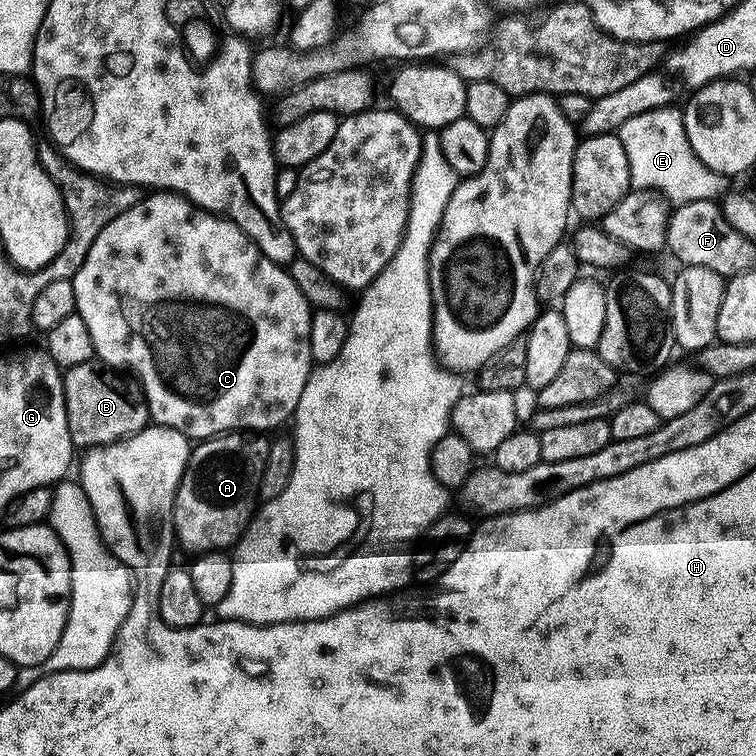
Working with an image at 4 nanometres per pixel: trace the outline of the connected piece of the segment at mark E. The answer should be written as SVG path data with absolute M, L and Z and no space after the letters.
M679 107L655 108L653 112L638 114L621 126L618 135L622 146L626 150L628 169L630 170L630 184L633 189L658 192L665 200L676 206L698 202L699 200L719 201L729 191L729 177L710 170L710 166L706 166L702 162L702 158L698 158L698 154L694 154L694 150L686 138L684 114Z

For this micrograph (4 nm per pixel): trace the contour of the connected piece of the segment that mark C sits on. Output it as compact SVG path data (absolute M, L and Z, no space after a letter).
M156 190L145 195L136 204L128 204L125 212L109 219L107 226L94 238L82 266L71 282L76 299L75 315L86 322L90 338L94 342L96 356L108 367L117 370L129 368L131 375L142 385L148 401L149 417L161 428L176 428L184 436L199 442L237 430L268 430L293 419L302 390L314 367L310 354L310 322L313 309L291 278L288 270L266 258L258 246L233 220L205 208L197 208L191 200L167 190Z

